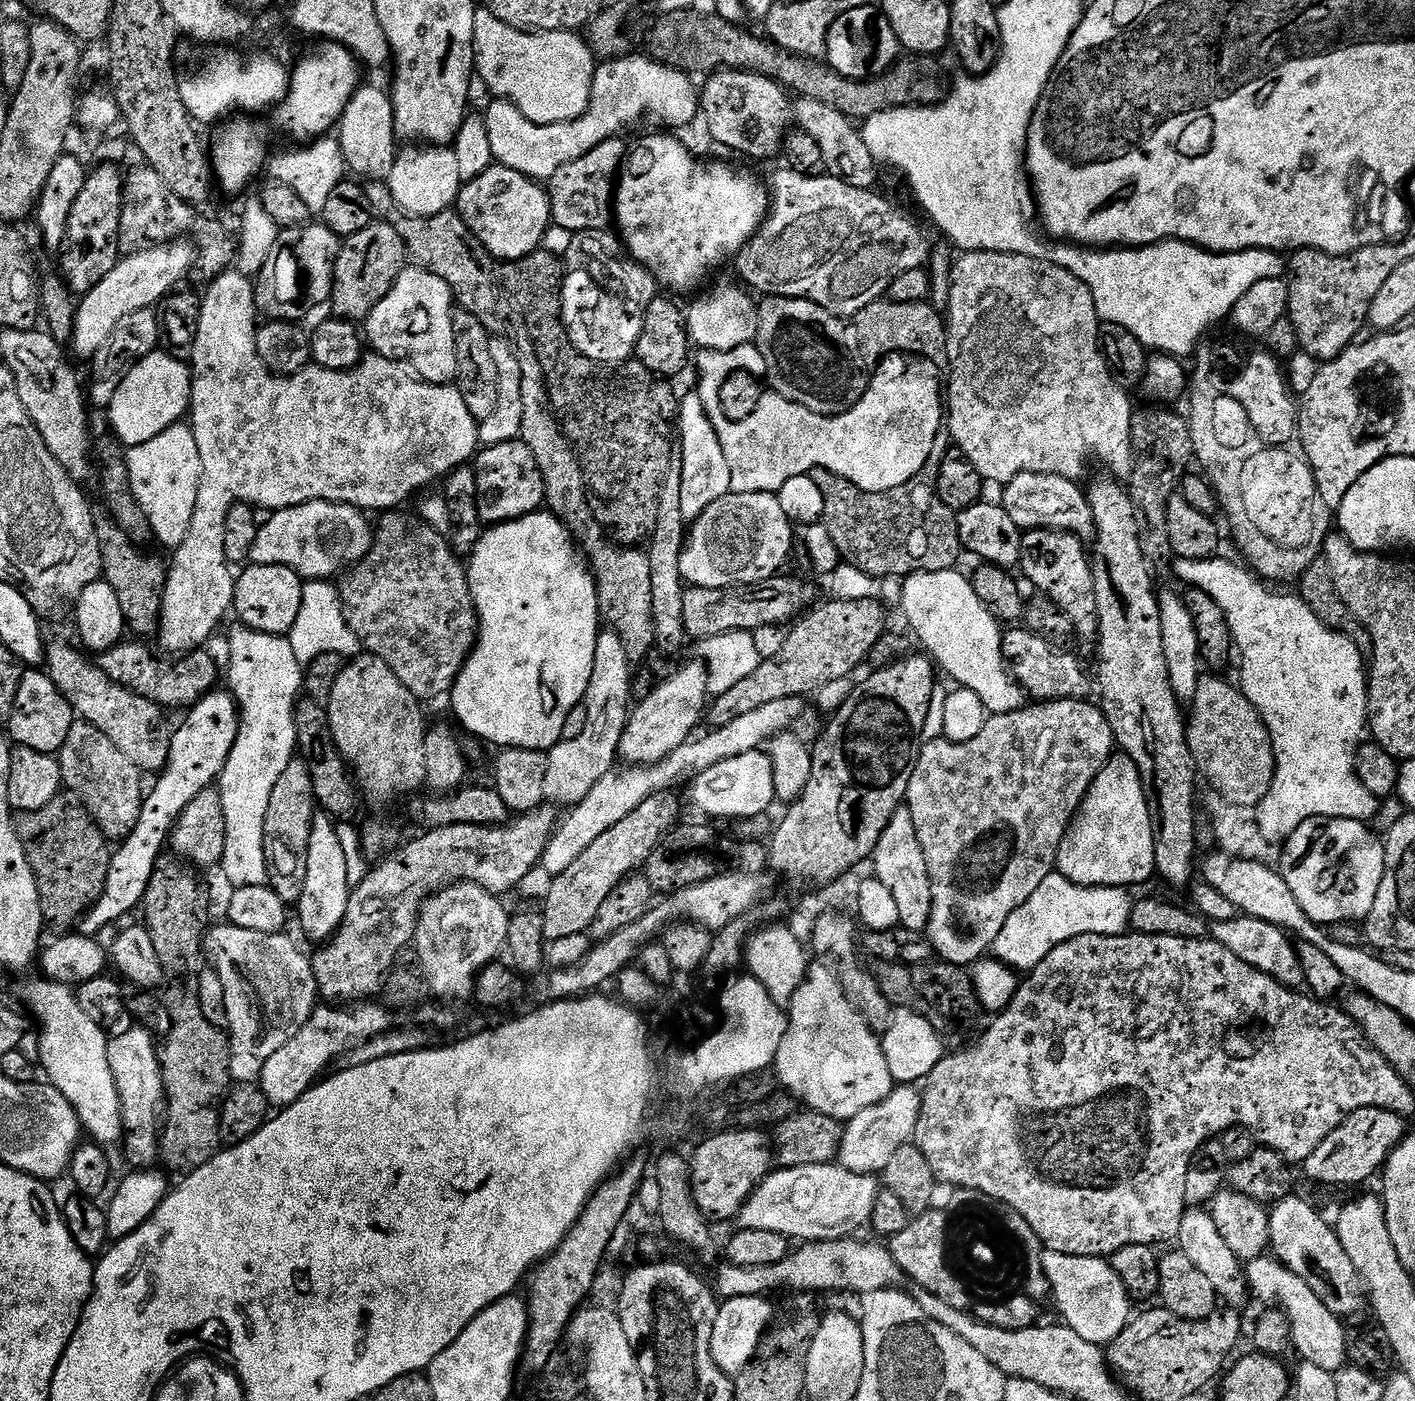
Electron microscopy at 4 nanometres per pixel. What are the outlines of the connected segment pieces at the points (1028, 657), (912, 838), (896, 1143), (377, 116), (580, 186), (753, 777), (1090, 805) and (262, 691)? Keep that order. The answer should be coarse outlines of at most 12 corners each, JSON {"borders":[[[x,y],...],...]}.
{"borders":[[[1027,627],[1004,659],[1033,701],[1088,700],[1094,680],[1068,650]],[[906,806],[874,853],[875,879],[894,894],[900,927],[923,933],[930,874]],[[893,1087],[844,1124],[840,1167],[883,1173],[915,1137],[919,1087]],[[357,88],[340,116],[345,165],[387,181],[398,155],[391,95]],[[623,139],[594,146],[547,181],[552,224],[608,228]],[[760,750],[691,781],[693,806],[716,820],[763,817],[776,800]],[[1113,751],[1058,846],[1084,888],[1144,884],[1156,825],[1138,766]],[[233,623],[240,729],[218,779],[219,867],[268,884],[270,794],[297,755],[291,639]]]}

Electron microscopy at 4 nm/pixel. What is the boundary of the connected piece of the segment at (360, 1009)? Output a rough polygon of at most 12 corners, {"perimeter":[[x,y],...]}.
{"perimeter":[[383,1003],[317,1007],[259,1065],[273,1109],[298,1102],[339,1056],[392,1031]]}

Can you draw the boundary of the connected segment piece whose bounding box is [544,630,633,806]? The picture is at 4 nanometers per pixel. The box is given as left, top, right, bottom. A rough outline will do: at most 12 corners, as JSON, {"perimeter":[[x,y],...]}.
{"perimeter":[[601,631],[586,730],[547,749],[544,798],[582,803],[617,767],[633,703],[622,638]]}

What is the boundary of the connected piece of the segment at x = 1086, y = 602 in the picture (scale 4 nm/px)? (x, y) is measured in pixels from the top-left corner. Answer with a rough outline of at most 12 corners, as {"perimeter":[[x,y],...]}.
{"perimeter":[[1030,528],[1019,571],[1074,622],[1100,635],[1092,560],[1074,532]]}

